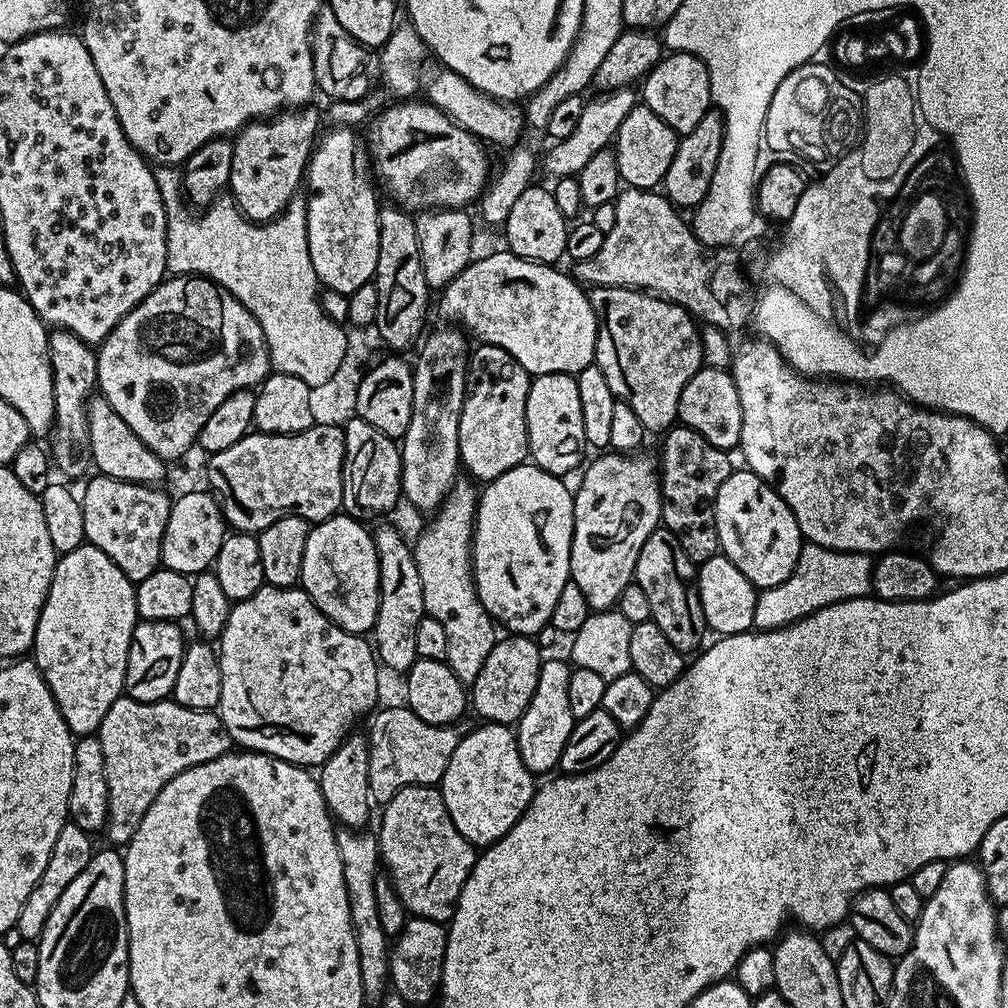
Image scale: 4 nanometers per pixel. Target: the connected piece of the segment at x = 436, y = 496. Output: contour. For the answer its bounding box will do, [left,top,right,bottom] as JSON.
[399,327,470,514]

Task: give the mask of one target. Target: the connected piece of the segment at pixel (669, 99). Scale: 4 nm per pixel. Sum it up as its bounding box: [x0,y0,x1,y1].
[642,51,713,134]

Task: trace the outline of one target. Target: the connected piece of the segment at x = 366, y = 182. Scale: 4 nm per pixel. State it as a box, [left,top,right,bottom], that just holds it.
[306,126,382,297]

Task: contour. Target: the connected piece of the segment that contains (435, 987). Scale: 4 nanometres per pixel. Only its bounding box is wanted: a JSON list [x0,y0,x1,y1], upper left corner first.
[388,918,447,1004]

